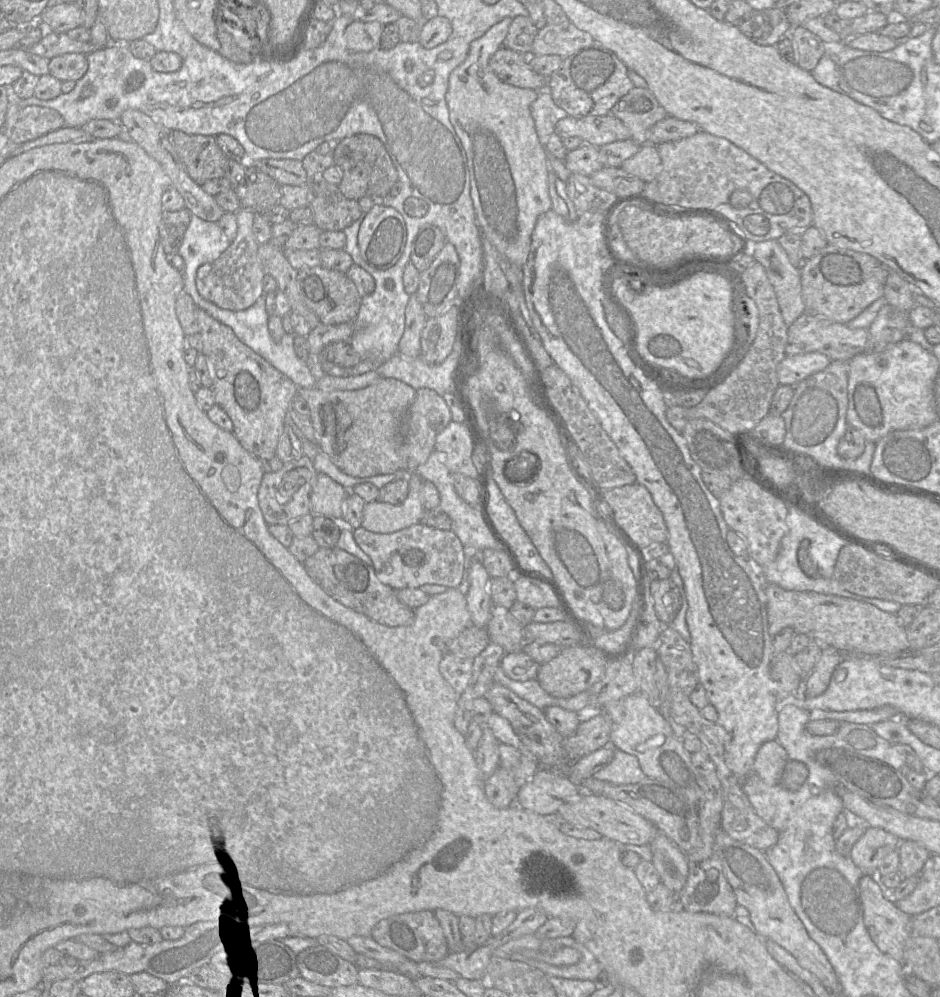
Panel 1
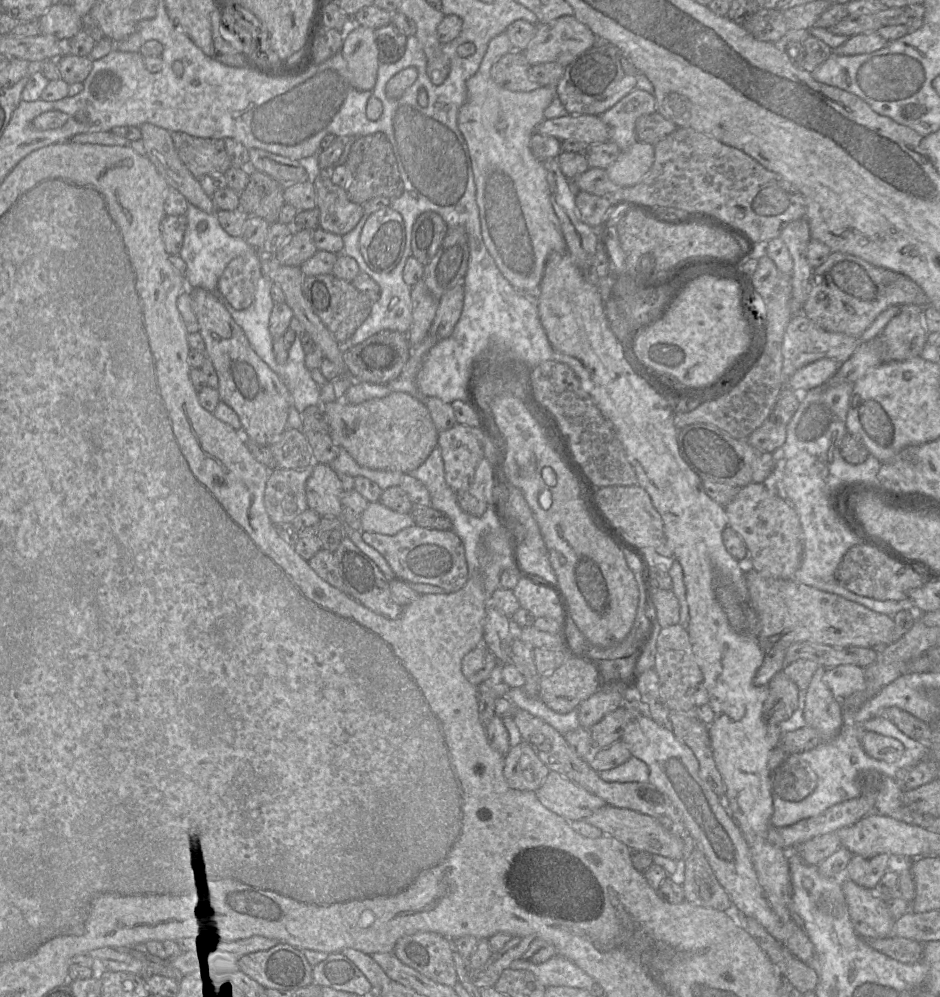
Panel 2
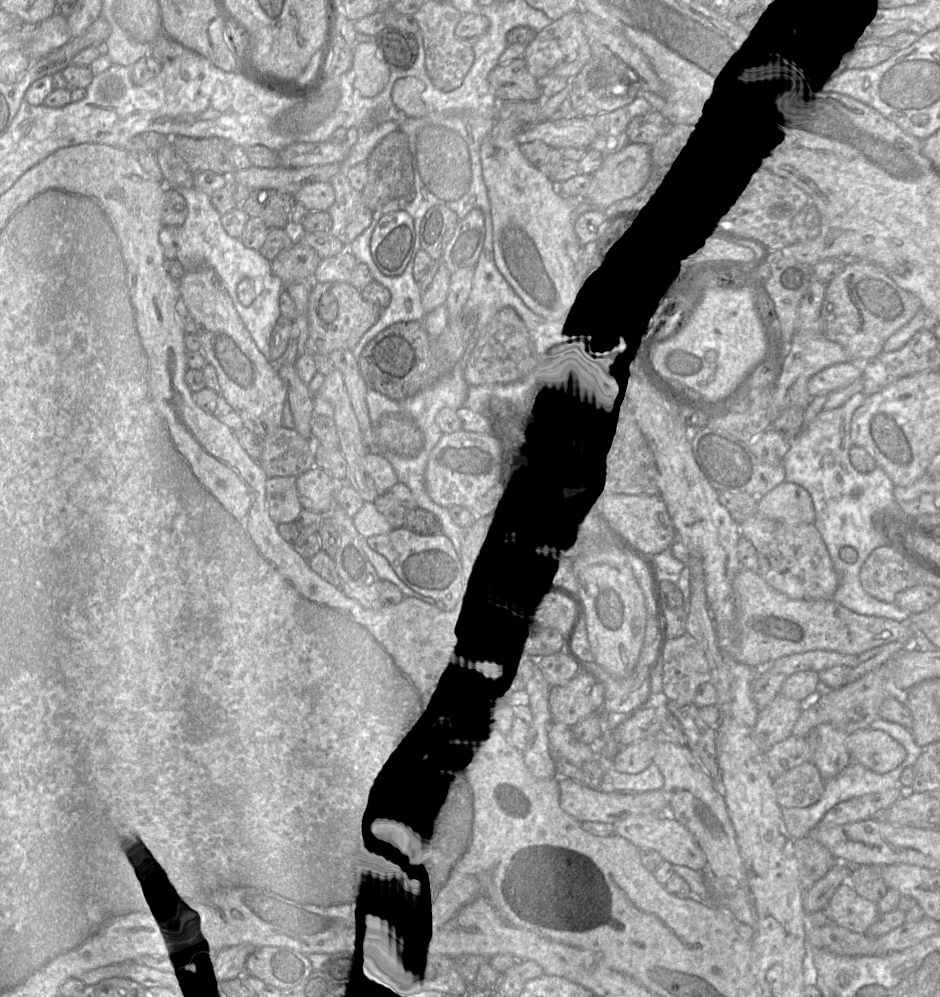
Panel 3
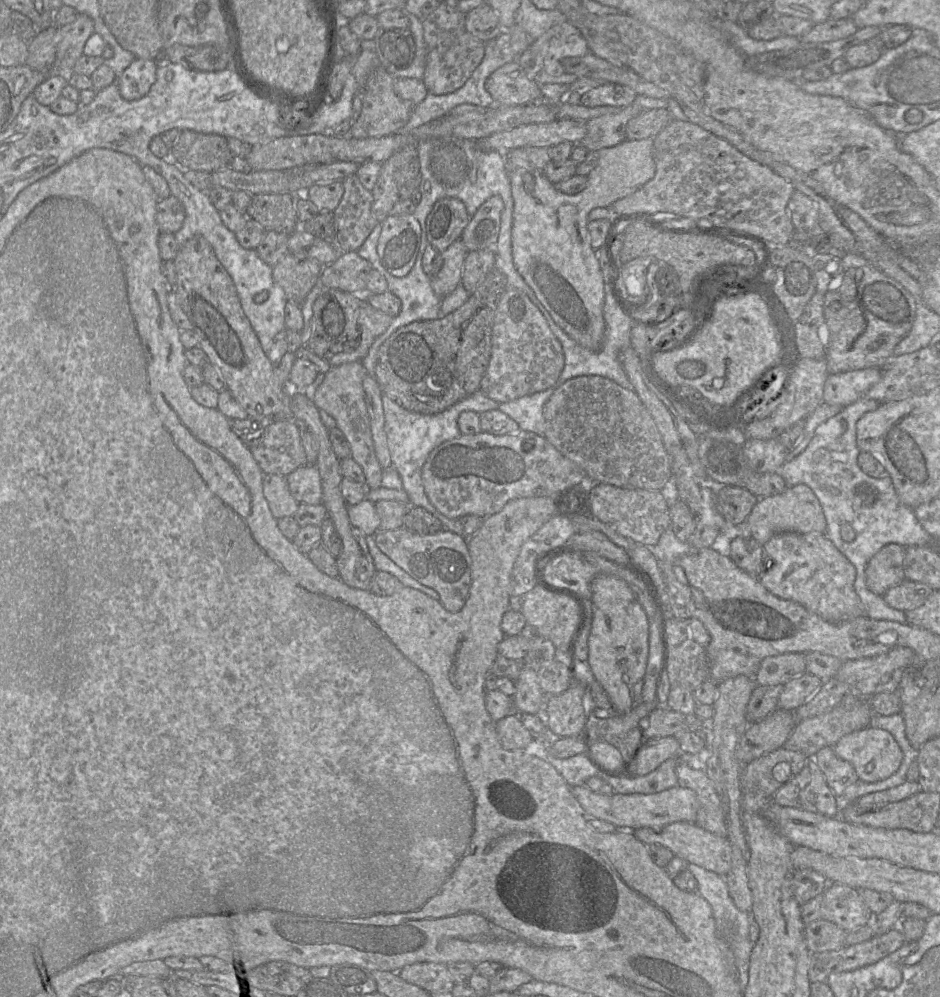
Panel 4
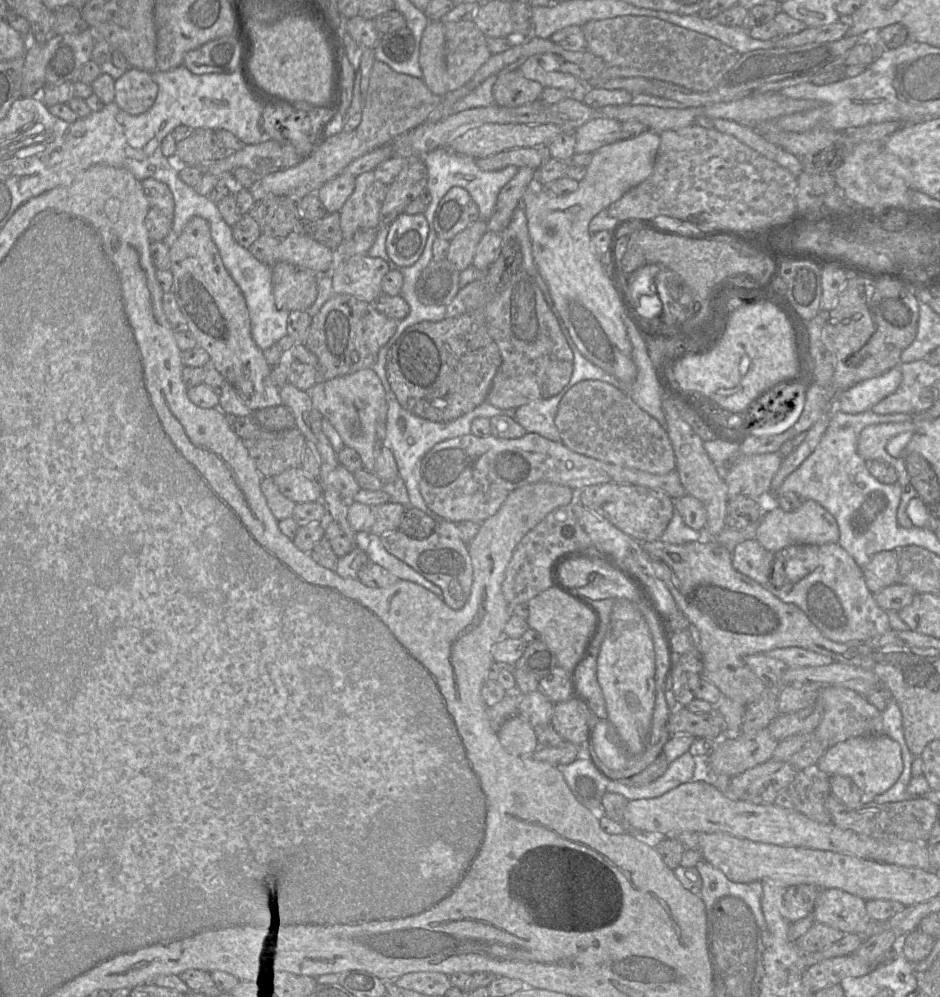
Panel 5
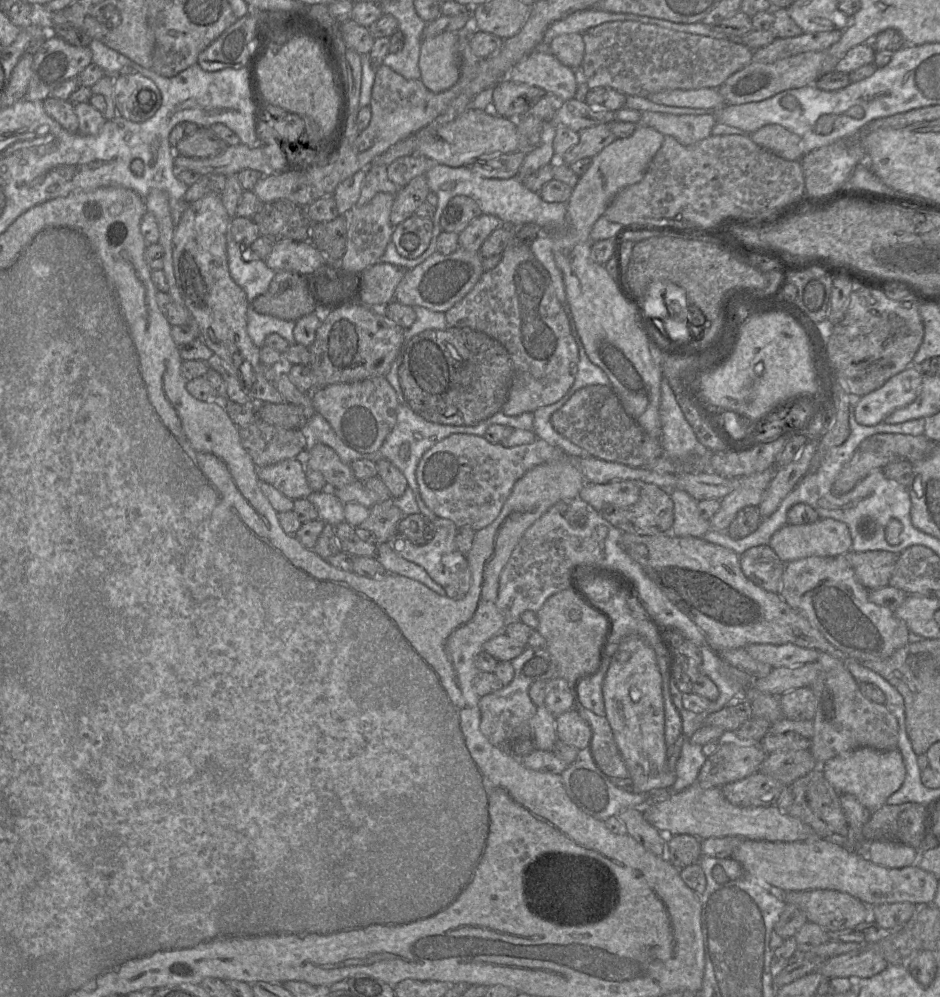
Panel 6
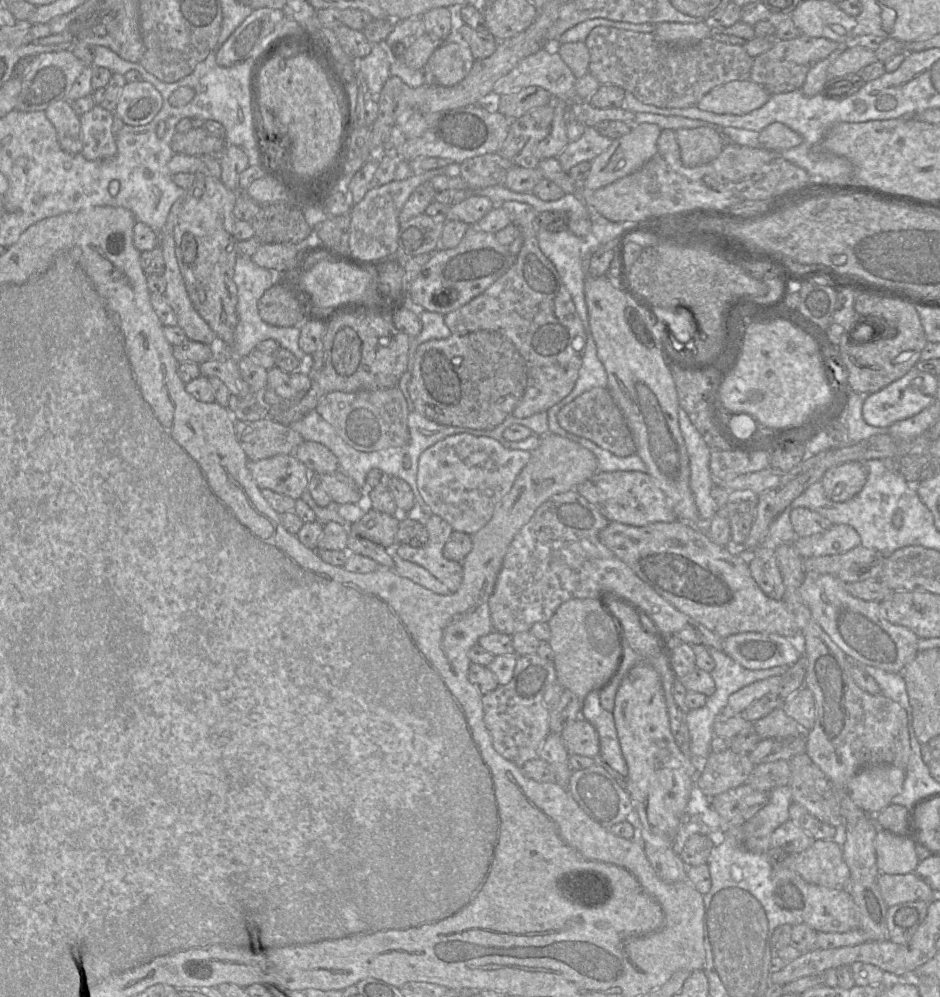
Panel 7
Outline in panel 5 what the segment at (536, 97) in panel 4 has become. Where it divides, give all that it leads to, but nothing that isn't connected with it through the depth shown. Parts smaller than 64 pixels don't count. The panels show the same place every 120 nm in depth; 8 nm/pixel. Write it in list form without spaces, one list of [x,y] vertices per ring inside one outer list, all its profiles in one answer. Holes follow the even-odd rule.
[[[519,70],[499,74],[492,88],[494,103],[502,107],[518,107],[537,100],[543,86],[525,78]]]

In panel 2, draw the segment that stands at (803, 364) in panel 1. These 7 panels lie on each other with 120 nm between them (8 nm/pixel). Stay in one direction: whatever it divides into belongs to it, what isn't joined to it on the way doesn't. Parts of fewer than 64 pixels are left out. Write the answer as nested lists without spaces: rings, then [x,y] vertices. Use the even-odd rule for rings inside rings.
[[[821,358],[798,369],[789,379],[787,386],[804,393],[827,382],[839,369],[841,363],[831,358]]]

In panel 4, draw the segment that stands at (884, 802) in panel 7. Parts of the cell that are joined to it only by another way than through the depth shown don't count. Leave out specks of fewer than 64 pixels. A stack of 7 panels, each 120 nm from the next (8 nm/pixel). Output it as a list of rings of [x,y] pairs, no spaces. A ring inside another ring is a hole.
[[[872,726],[843,736],[833,745],[833,750],[839,758],[854,767],[860,780],[868,783],[882,781],[890,777],[897,772],[903,760],[903,751],[894,736],[886,730]]]

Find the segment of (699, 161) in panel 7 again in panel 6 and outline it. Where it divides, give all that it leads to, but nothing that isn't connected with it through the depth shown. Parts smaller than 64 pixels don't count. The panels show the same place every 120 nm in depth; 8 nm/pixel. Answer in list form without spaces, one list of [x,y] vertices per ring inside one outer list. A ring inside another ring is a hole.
[[[652,111],[641,113],[640,124],[637,125],[646,125],[663,135],[670,135],[682,145],[692,145],[710,136],[716,124],[716,118],[712,114],[675,115]]]

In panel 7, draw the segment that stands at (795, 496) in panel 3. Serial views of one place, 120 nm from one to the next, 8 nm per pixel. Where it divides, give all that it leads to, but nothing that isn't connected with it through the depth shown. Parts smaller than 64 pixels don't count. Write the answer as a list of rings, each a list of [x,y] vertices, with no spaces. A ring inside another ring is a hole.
[[[833,524],[825,532],[797,536],[791,543],[802,559],[845,553],[861,544],[858,532],[847,524]]]

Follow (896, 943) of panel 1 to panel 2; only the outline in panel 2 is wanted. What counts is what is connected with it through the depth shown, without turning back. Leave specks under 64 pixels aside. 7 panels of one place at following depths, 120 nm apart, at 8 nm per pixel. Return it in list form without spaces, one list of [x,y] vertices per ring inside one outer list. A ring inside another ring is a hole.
[[[849,879],[842,884],[849,914],[856,933],[863,939],[881,939],[892,936],[895,920],[891,917],[887,902],[876,889],[867,889]]]

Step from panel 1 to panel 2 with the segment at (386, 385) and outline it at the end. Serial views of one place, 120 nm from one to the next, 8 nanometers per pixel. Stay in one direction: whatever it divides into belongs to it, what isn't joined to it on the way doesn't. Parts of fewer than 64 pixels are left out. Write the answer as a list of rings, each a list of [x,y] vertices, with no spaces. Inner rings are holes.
[[[392,392],[383,398],[374,398],[360,404],[349,404],[343,399],[322,405],[329,424],[333,443],[346,450],[360,465],[374,470],[400,471],[404,474],[422,465],[432,450],[438,447],[438,430],[431,415],[419,399],[405,392]]]

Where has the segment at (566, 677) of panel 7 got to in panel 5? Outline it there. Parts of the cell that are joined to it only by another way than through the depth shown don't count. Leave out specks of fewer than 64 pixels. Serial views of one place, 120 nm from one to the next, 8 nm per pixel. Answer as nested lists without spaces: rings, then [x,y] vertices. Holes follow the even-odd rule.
[[[553,586],[531,598],[527,605],[528,626],[541,634],[543,642],[554,652],[558,666],[572,675],[589,651],[589,641],[597,627],[596,616],[585,605]]]

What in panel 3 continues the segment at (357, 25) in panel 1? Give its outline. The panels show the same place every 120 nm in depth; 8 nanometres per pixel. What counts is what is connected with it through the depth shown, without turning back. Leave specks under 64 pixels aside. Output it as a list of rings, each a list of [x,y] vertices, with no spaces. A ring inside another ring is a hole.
[[[361,42],[354,46],[351,69],[354,89],[362,97],[378,95],[390,74],[388,67],[379,59],[374,42]]]

